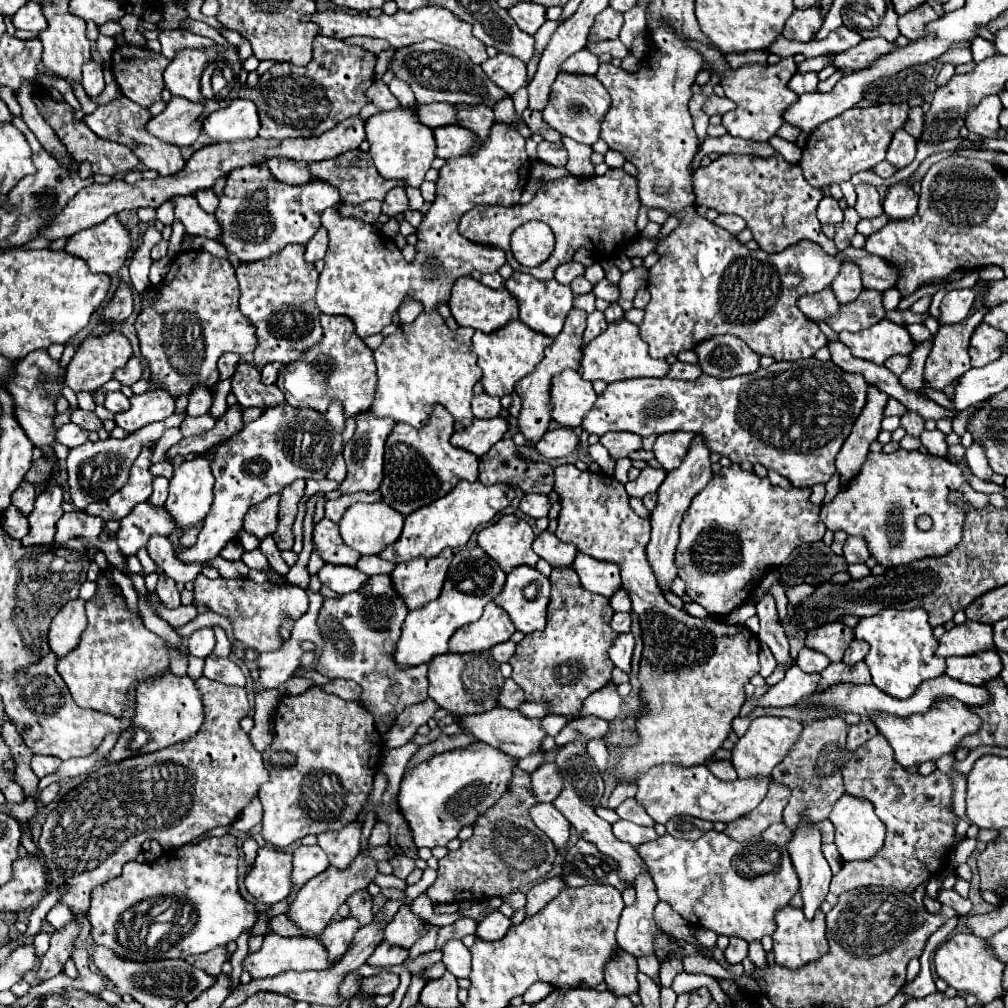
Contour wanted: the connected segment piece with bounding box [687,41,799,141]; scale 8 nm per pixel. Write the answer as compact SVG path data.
M687 41L689 47L697 49L703 55L705 67L709 71L719 73L721 77L721 87L725 89L725 95L737 103L735 111L729 111L723 115L723 127L733 135L733 137L743 137L751 141L769 141L777 129L785 123L783 113L799 101L799 95L793 93L787 83L789 79L797 73L793 56L781 59L777 65L747 65L739 69L731 69L725 55L717 53L717 49L703 45L699 41Z

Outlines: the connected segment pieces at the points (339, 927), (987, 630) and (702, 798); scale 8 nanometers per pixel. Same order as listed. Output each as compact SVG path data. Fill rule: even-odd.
M347 917L347 919L341 919L341 921L327 925L325 933L321 935L321 943L329 951L331 963L337 963L345 955L357 929L359 929L359 923L353 917Z
M965 621L961 625L955 625L951 631L945 631L945 635L939 639L937 657L965 657L989 649L995 649L993 627L977 621Z
M657 765L649 769L639 781L637 781L637 795L635 799L643 803L645 811L657 821L667 823L667 819L675 815L693 815L707 821L721 821L731 823L737 817L743 817L753 807L757 807L767 789L769 789L771 777L757 777L757 781L721 781L717 779L705 765L681 769L677 765Z

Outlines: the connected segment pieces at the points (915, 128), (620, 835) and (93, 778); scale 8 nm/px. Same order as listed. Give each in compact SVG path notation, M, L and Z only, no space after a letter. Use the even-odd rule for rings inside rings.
M911 107L907 123L905 123L905 131L909 131L909 135L913 135L913 137L919 137L921 125L923 125L923 109L921 107Z
M617 821L613 823L613 835L619 841L631 843L633 847L641 845L643 841L653 841L657 839L657 833L653 827L641 827L637 823L629 823L629 821Z
M207 677L197 679L195 685L203 697L201 701L205 707L205 721L193 739L149 755L135 755L117 765L99 767L85 781L81 781L79 787L63 795L57 807L47 815L37 847L45 859L49 883L57 889L65 889L59 903L67 905L73 913L77 913L77 917L87 915L93 889L111 877L117 877L127 861L135 861L137 855L143 853L143 841L155 839L165 851L171 851L209 829L231 825L243 807L251 801L251 797L257 795L257 789L269 779L261 753L253 749L249 735L239 727L239 721L247 717L251 709L247 691L243 687L229 687L217 681L209 681ZM77 817L83 817L83 821L79 827L73 827Z

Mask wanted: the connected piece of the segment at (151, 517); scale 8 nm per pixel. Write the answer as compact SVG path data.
M145 501L139 503L125 519L121 519L121 529L117 531L115 541L123 557L129 557L137 555L141 547L147 547L151 535L157 533L169 537L173 529L173 517L165 513L165 507L149 505L149 501Z

